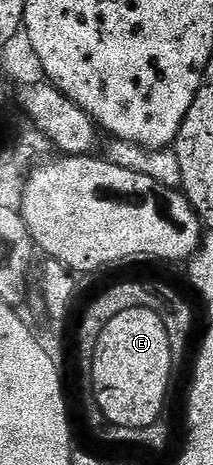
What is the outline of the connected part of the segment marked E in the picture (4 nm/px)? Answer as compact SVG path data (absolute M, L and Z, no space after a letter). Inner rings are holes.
M128 308L120 316L108 320L108 328L100 332L100 340L94 346L94 358L88 365L90 382L94 385L92 397L105 421L111 427L148 429L162 418L166 406L166 393L172 385L174 373L173 354L169 348L168 334L160 315L148 308Z

